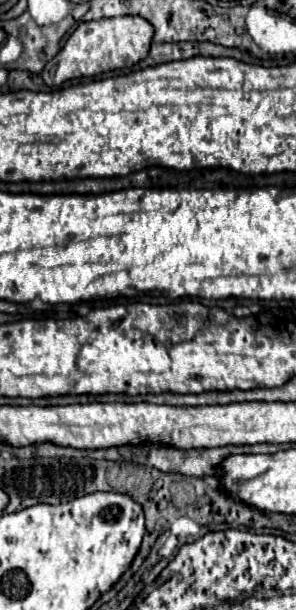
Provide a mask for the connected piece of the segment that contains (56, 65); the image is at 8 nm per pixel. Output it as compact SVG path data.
M118 16L102 18L92 22L80 22L72 36L66 40L64 48L50 60L42 72L42 80L48 86L60 86L66 80L80 76L96 76L110 70L126 68L138 64L150 50L154 26L140 16Z

